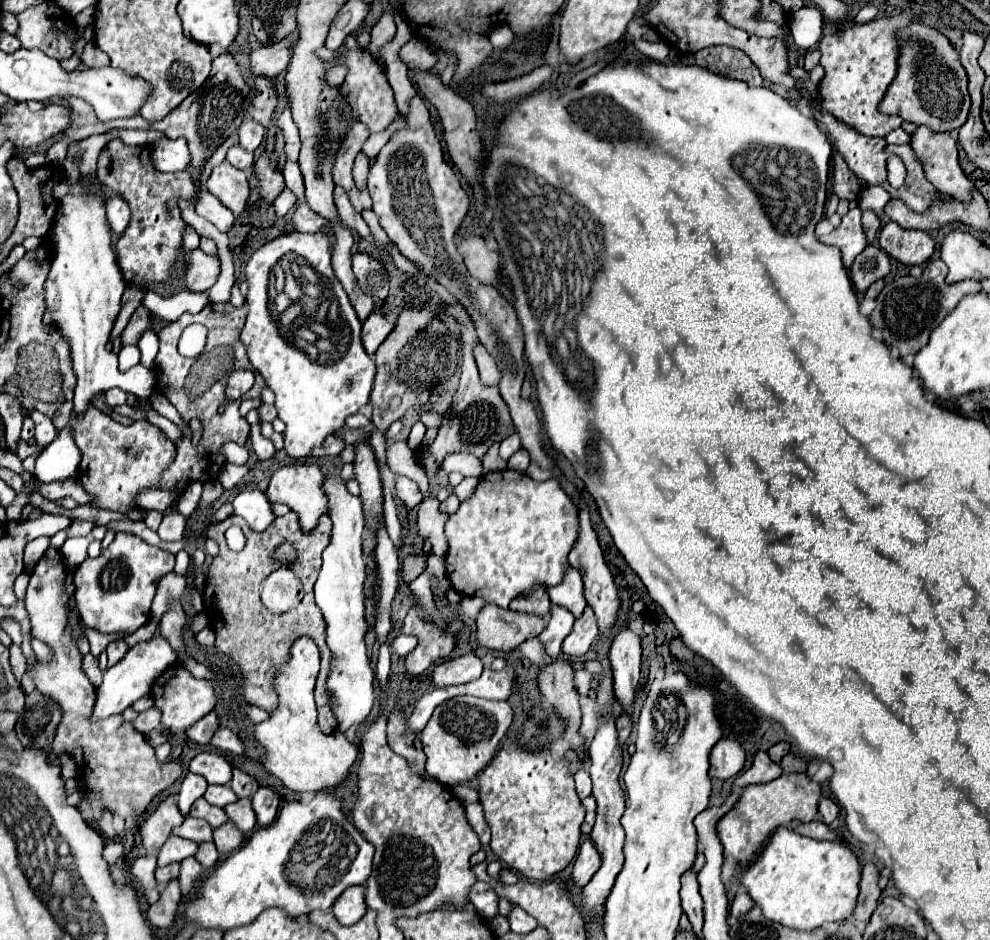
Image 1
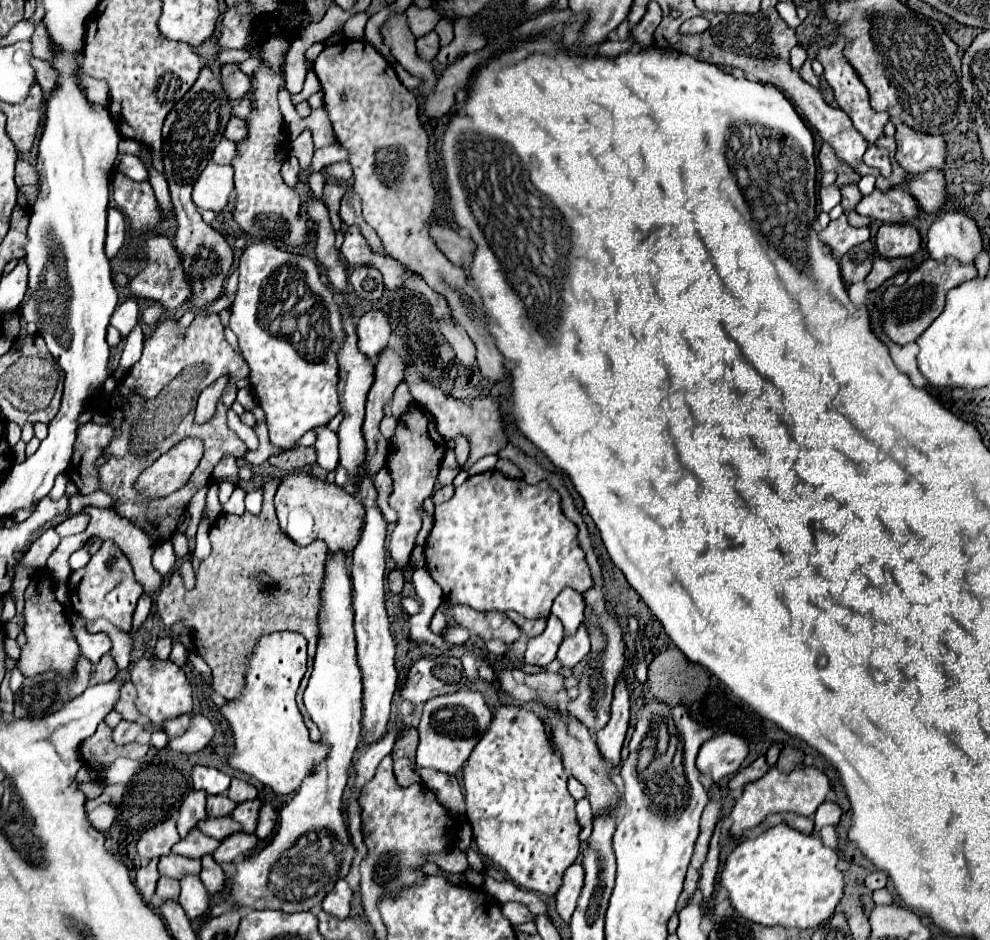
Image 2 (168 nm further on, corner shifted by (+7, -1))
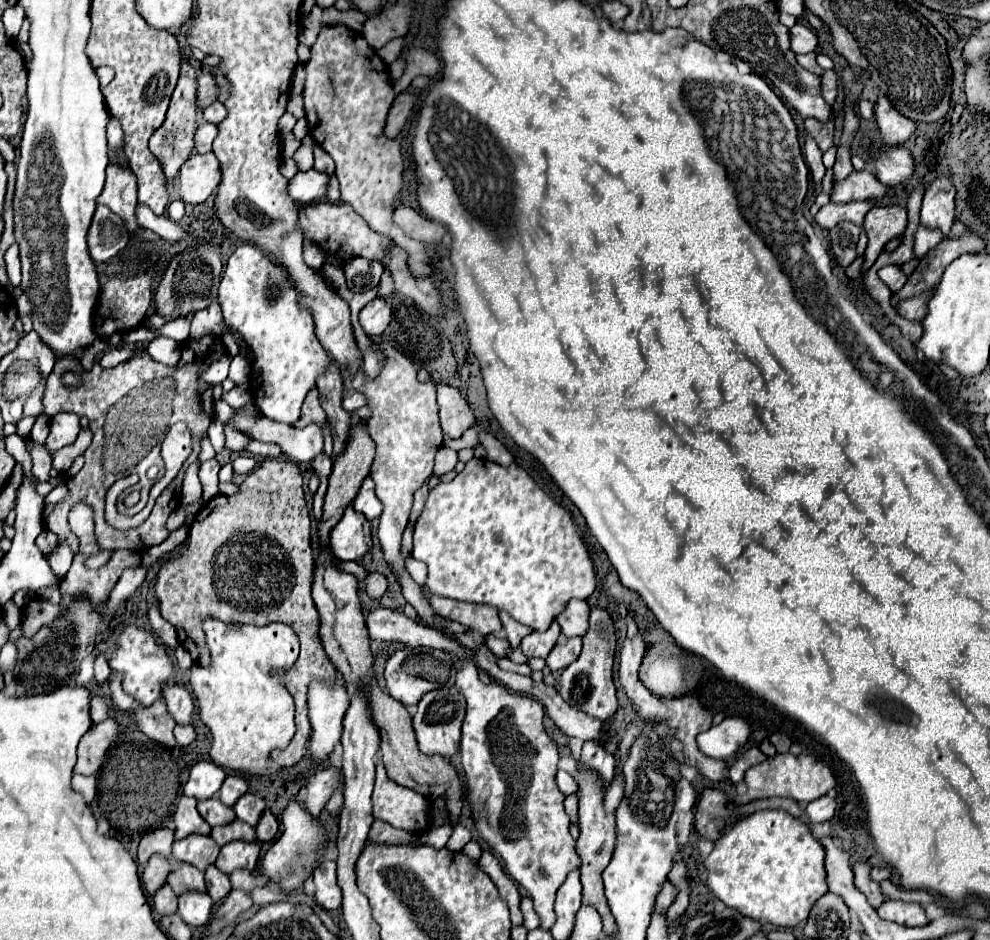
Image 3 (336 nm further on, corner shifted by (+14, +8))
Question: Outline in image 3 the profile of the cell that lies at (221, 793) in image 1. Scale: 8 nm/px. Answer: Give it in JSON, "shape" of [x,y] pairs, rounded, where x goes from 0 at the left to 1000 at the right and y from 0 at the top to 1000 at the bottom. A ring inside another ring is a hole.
{"shape":[[[213,848],[213,850],[207,850],[207,852],[201,852],[199,856],[203,869],[215,880],[215,878],[227,878],[231,873],[237,871],[237,865],[233,859],[225,856],[219,848]]]}

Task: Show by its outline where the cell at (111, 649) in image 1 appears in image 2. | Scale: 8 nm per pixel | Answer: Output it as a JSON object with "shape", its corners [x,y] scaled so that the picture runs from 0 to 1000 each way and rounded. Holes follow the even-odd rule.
{"shape":[[[105,696],[103,698],[103,702],[101,702],[101,706],[99,706],[99,711],[97,711],[97,715],[95,715],[95,719],[93,719],[93,726],[95,728],[101,728],[101,726],[109,726],[109,723],[113,723],[115,719],[117,719],[117,704],[115,704],[115,700],[111,698],[111,696]]]}

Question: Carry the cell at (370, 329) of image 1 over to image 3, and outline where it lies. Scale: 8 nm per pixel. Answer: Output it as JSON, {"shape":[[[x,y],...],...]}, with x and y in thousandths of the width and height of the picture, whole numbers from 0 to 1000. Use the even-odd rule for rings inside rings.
{"shape":[[[385,316],[371,322],[363,333],[363,344],[373,359],[383,359],[393,346],[393,341],[395,341],[395,327]]]}

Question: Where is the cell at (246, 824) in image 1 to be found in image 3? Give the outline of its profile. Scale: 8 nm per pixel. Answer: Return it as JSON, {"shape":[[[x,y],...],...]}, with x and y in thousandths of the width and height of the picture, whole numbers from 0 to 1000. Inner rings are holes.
{"shape":[[[247,844],[245,848],[241,848],[241,852],[235,856],[235,861],[237,861],[237,867],[243,873],[247,873],[247,876],[258,880],[262,869],[264,869],[264,865],[266,865],[266,861],[268,861],[268,852],[264,848],[256,846],[256,844]]]}

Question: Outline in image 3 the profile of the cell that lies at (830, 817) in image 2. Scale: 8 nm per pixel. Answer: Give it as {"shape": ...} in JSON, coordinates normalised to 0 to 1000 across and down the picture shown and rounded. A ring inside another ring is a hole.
{"shape":[[[827,848],[821,854],[815,856],[815,869],[819,876],[829,876],[829,873],[837,873],[843,865],[843,850],[839,848]]]}

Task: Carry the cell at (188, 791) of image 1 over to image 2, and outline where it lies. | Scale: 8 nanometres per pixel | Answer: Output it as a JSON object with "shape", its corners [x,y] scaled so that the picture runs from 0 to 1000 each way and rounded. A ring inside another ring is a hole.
{"shape":[[[194,840],[186,851],[180,862],[180,885],[186,891],[194,881],[200,879],[204,870],[210,870],[208,866],[208,845]]]}

